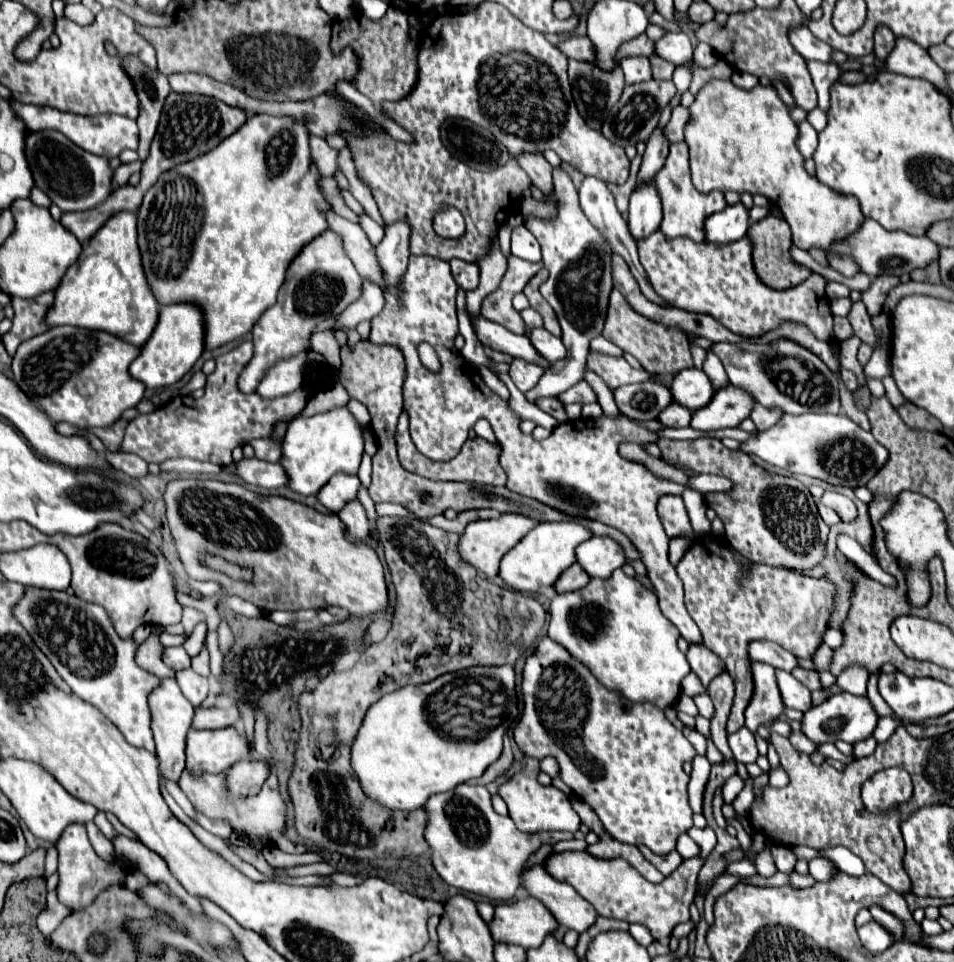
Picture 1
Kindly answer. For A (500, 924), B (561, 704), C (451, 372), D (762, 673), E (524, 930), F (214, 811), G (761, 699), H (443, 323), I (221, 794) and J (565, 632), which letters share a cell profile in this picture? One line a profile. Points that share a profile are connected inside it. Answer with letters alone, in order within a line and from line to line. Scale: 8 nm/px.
A E
B
C H
D G
F I
J

